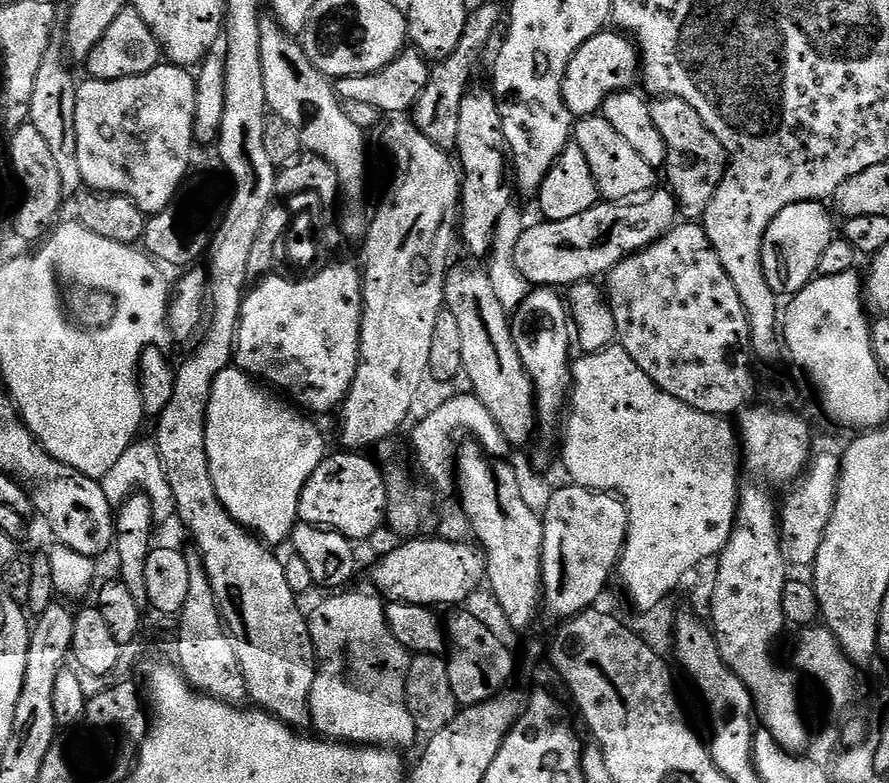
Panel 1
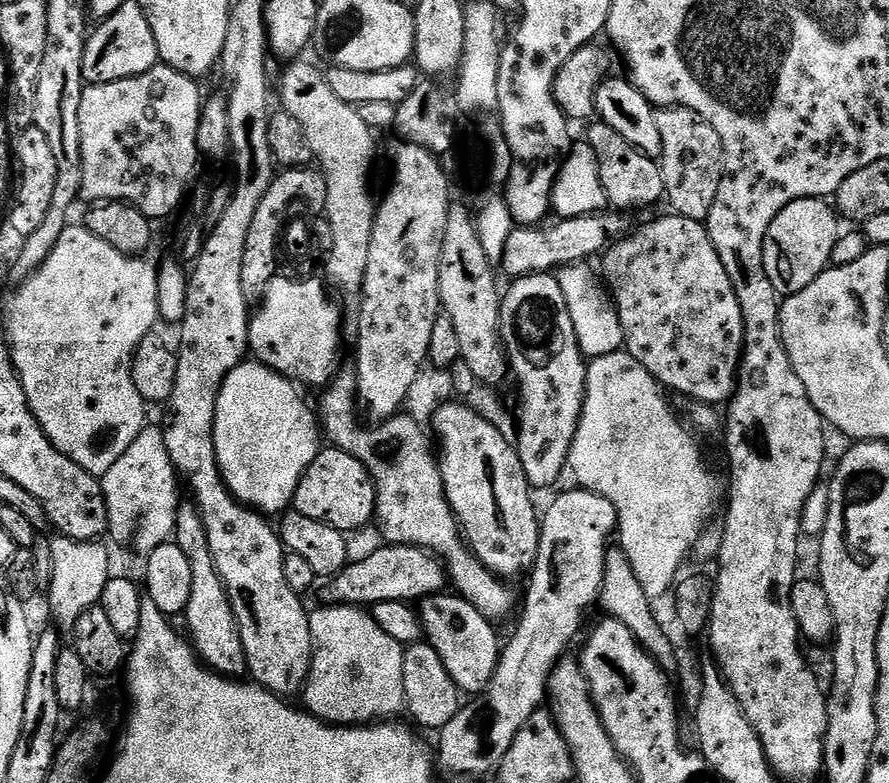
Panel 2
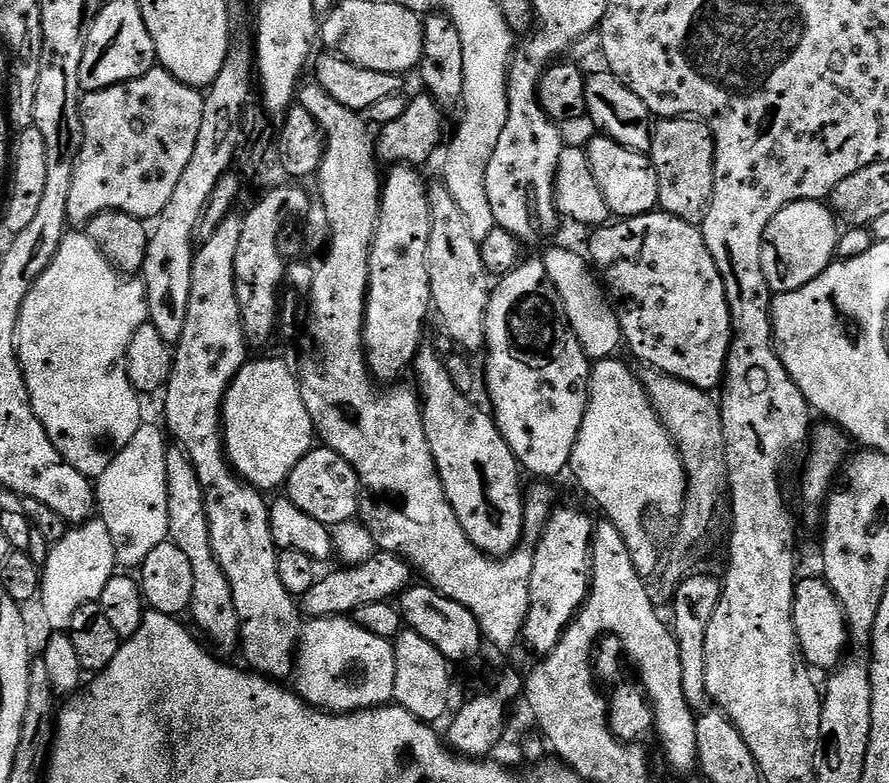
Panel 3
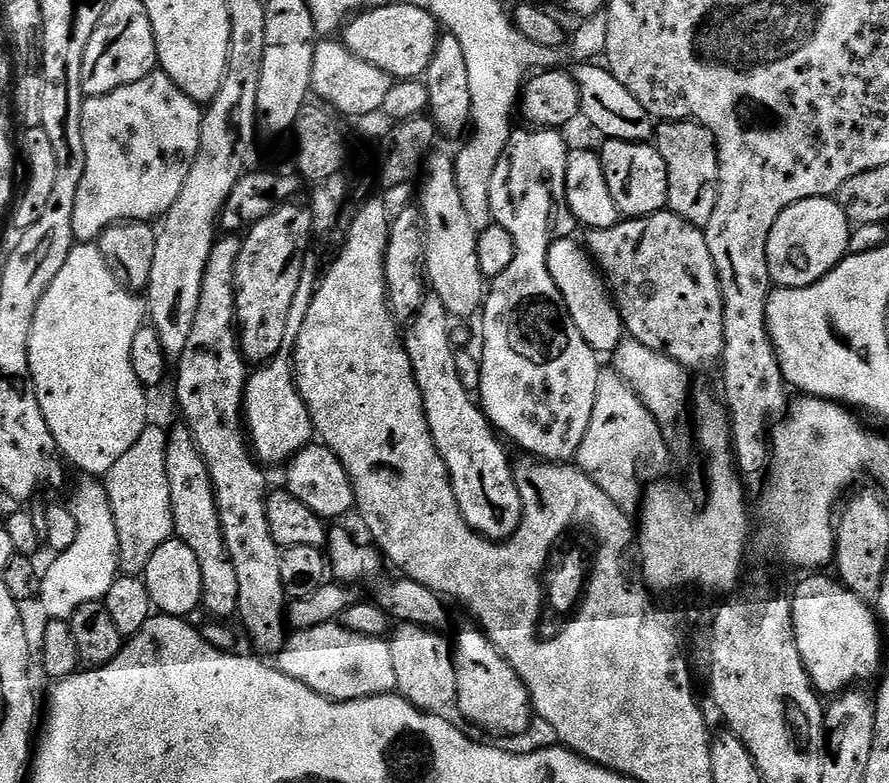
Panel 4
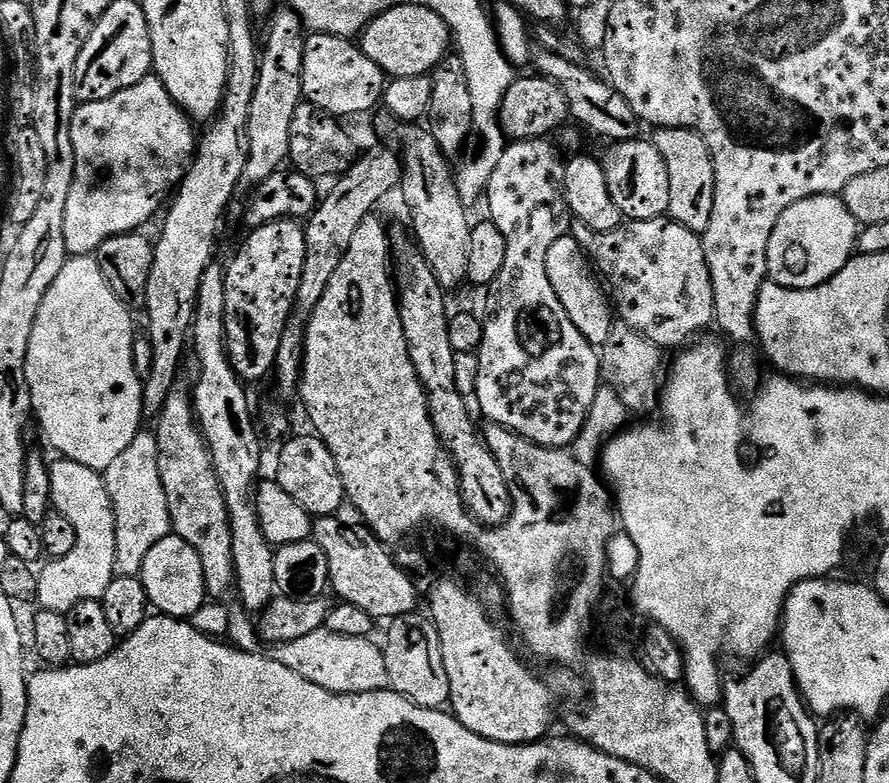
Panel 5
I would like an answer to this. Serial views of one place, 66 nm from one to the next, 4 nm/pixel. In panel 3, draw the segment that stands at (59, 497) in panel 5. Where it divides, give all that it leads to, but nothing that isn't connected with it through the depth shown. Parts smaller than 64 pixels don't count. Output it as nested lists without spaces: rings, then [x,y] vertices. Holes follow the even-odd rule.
[[[90,518],[82,525],[69,529],[57,544],[47,549],[48,561],[42,564],[42,579],[38,604],[44,607],[49,629],[71,629],[74,614],[82,606],[99,601],[106,582],[117,571],[115,546],[102,520]]]

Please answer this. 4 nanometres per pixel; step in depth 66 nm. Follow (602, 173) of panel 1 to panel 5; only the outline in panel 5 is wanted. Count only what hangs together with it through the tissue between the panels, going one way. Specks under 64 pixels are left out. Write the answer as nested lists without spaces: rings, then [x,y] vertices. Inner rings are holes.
[[[651,139],[617,140],[605,156],[602,156],[606,186],[610,186],[610,198],[618,206],[621,217],[629,221],[658,220],[668,216],[670,206],[670,174],[666,162]]]

